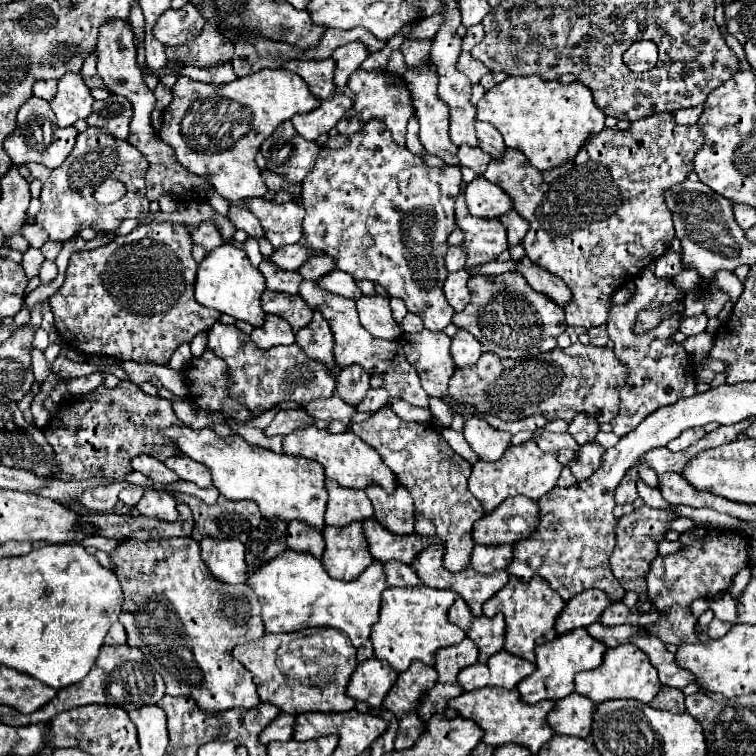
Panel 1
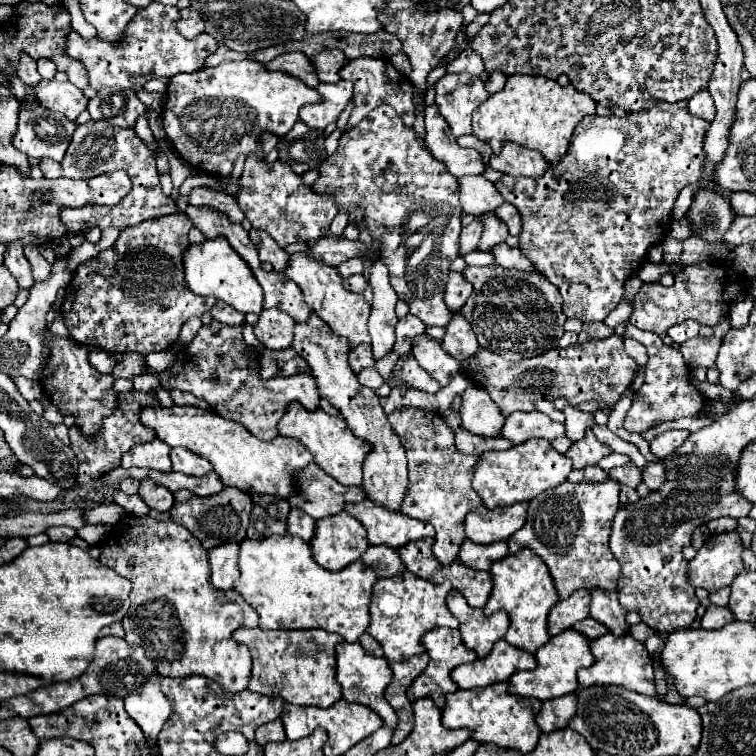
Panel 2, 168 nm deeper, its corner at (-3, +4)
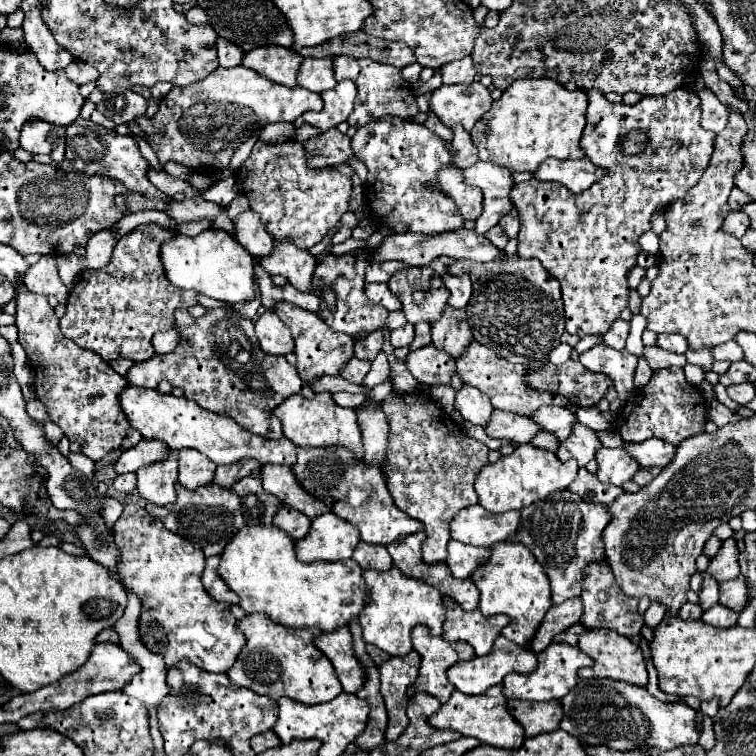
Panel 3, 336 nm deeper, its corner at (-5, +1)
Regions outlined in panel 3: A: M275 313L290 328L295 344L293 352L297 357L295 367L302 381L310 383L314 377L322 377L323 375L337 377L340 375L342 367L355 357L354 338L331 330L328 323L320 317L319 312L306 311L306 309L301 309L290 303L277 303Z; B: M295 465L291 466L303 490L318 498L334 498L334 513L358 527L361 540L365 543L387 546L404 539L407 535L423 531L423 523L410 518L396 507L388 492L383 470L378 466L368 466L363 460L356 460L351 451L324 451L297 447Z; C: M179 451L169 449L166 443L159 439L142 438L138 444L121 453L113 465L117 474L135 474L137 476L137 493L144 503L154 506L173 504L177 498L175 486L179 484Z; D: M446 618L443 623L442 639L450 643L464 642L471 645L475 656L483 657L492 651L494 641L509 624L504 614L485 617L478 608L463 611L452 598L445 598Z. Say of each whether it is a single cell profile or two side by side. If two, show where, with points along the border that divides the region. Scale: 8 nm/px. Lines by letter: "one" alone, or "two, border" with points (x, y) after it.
A: one
B: one
C: two, border (170, 449), (158, 462), (142, 466), (134, 473)
D: one

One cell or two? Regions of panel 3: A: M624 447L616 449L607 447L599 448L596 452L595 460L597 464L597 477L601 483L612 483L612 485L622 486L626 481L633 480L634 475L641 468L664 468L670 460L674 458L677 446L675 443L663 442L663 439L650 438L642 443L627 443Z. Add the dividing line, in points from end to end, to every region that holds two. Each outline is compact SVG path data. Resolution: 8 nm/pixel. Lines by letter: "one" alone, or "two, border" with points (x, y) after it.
A: two, border (622, 448), (633, 457), (641, 467)

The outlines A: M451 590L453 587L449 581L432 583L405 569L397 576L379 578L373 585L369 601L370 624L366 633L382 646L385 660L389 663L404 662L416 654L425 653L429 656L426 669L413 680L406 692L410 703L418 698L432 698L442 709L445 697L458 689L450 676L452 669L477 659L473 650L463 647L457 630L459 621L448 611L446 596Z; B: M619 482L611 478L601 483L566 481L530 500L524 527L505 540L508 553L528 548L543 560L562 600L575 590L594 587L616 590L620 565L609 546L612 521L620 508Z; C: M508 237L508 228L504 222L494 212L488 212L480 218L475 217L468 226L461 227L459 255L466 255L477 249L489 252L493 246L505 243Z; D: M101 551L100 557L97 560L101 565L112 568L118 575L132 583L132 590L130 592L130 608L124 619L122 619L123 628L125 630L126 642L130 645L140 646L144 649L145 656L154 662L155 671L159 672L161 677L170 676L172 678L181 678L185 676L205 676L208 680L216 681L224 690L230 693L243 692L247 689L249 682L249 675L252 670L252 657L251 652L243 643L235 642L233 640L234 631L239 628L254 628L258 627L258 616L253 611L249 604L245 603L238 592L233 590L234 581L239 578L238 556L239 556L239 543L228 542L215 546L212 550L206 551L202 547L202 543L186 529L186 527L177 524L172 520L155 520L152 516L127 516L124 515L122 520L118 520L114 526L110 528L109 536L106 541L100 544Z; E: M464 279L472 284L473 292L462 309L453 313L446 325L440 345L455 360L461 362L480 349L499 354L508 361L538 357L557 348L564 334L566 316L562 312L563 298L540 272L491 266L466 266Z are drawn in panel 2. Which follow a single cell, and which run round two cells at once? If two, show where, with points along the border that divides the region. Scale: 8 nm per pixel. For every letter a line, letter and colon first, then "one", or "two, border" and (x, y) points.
A: two, border (456, 629), (445, 626), (429, 629), (419, 640), (425, 652)
B: one
C: two, border (480, 218), (483, 229), (477, 244), (478, 248)
D: two, border (207, 551), (207, 561), (210, 568), (208, 573), (209, 583), (220, 590), (232, 589)
E: two, border (459, 311), (471, 327), (477, 344), (481, 348)

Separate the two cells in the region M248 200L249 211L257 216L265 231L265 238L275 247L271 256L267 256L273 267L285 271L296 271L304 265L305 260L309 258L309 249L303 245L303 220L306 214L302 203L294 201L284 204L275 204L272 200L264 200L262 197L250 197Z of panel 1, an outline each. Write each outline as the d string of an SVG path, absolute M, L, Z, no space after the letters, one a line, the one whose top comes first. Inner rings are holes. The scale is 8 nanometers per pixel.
M250 197L249 211L257 216L265 231L265 238L275 248L303 242L303 220L306 214L302 203L294 201L275 204L262 197Z
M303 242L298 244L281 245L273 250L271 256L267 256L273 267L280 268L285 271L296 271L304 265L305 260L309 258L309 249L303 245Z

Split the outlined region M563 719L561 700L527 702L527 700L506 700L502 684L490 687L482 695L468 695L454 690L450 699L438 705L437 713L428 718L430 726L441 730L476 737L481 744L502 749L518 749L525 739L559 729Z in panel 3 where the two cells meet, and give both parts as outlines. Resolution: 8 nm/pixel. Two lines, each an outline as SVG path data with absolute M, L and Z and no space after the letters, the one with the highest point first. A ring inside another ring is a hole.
M502 684L490 687L482 695L468 695L454 690L450 699L438 705L437 713L428 718L428 721L436 729L457 731L468 737L476 737L481 744L502 749L518 749L527 739L522 725L511 716Z
M507 700L511 716L524 728L527 738L559 729L563 719L561 700L527 702L527 700Z

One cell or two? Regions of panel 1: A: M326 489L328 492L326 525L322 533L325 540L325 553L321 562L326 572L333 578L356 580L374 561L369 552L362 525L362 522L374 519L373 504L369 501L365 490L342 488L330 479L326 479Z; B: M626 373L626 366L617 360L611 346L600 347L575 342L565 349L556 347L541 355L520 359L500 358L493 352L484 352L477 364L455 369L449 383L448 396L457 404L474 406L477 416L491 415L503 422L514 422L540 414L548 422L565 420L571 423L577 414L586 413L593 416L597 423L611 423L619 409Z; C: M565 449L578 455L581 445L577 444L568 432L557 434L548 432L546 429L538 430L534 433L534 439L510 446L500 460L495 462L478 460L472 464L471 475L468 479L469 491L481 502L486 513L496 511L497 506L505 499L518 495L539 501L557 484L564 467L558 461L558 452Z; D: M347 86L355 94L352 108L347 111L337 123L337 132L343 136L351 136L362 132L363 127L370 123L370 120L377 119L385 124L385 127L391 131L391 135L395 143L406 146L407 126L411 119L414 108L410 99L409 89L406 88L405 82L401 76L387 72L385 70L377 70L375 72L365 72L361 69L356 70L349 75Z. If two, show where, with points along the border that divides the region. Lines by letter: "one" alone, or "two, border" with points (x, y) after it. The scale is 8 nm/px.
A: two, border (361, 522), (351, 521), (342, 526), (326, 525)
B: one
C: two, border (534, 439), (543, 451), (557, 453)
D: one

